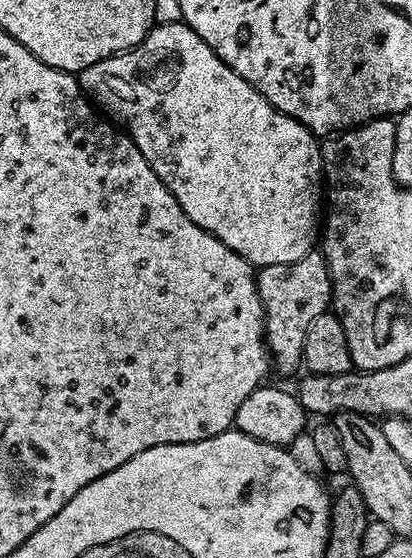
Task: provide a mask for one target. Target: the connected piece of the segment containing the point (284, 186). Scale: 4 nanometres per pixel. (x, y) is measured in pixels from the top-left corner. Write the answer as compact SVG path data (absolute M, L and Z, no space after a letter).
M183 22L156 24L137 48L131 48L128 52L119 52L117 56L111 56L86 70L82 70L78 73L78 79L80 87L84 89L85 93L117 125L126 129L132 141L138 146L138 150L142 150L146 162L150 162L154 174L158 174L158 178L168 187L170 194L174 194L178 206L182 206L182 210L188 215L190 222L202 226L202 230L214 234L214 238L218 238L226 246L230 246L230 250L234 250L242 258L246 258L248 263L253 266L298 262L298 258L313 251L315 244L312 243L315 240L317 243L318 233L322 228L324 162L320 158L321 141L313 136L312 131L306 126L302 126L302 122L282 114L270 102L266 102L266 98L262 94L258 94L258 90L254 90L254 86L250 86L250 82L246 82L233 68L226 66L226 62L222 62L222 58L218 58L218 54L214 54L214 50L210 50L210 46L206 46L206 42L202 42L202 38L198 38L198 34L193 28Z

